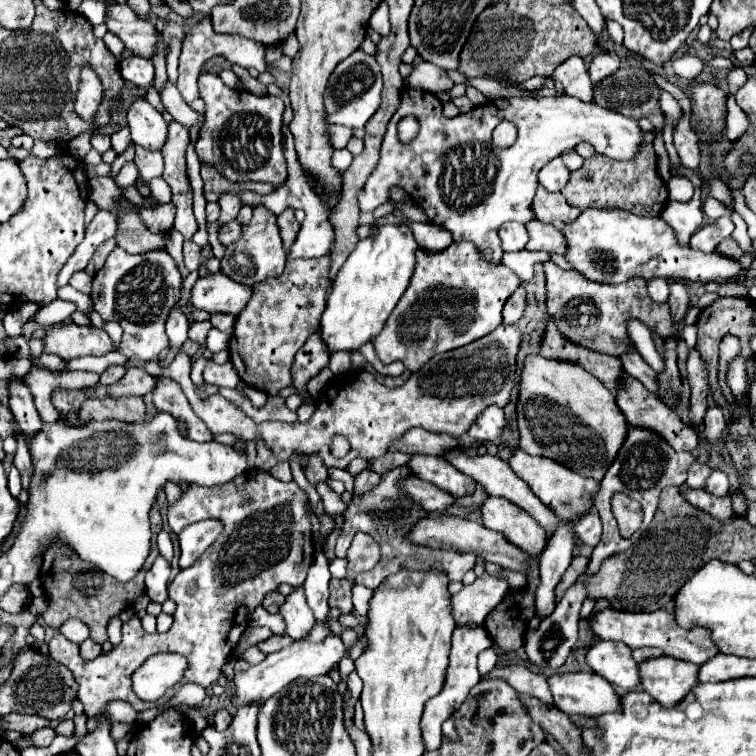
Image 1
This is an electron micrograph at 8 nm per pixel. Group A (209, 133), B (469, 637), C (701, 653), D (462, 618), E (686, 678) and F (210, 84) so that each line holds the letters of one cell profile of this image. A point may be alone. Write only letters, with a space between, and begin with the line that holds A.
A F
B
C
D
E

